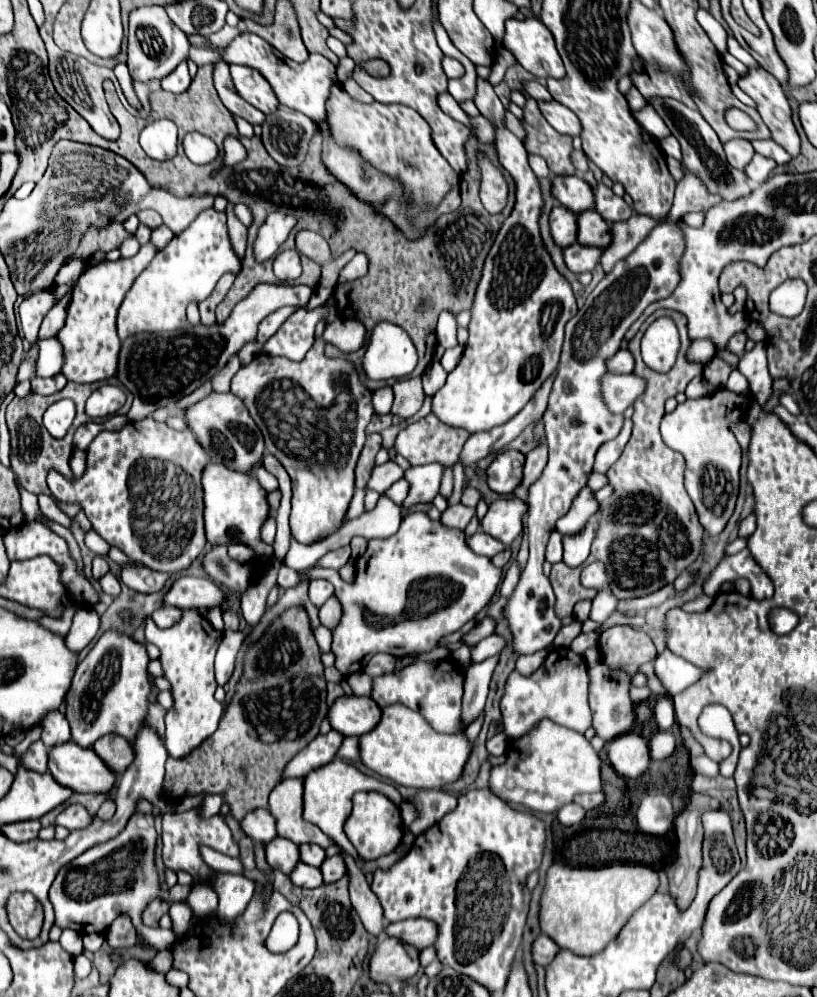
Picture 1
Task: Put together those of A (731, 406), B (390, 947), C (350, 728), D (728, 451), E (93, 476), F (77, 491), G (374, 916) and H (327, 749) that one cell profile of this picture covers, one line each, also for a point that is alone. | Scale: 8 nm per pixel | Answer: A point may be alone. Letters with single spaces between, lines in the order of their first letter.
A D
B
C
E F
G
H

